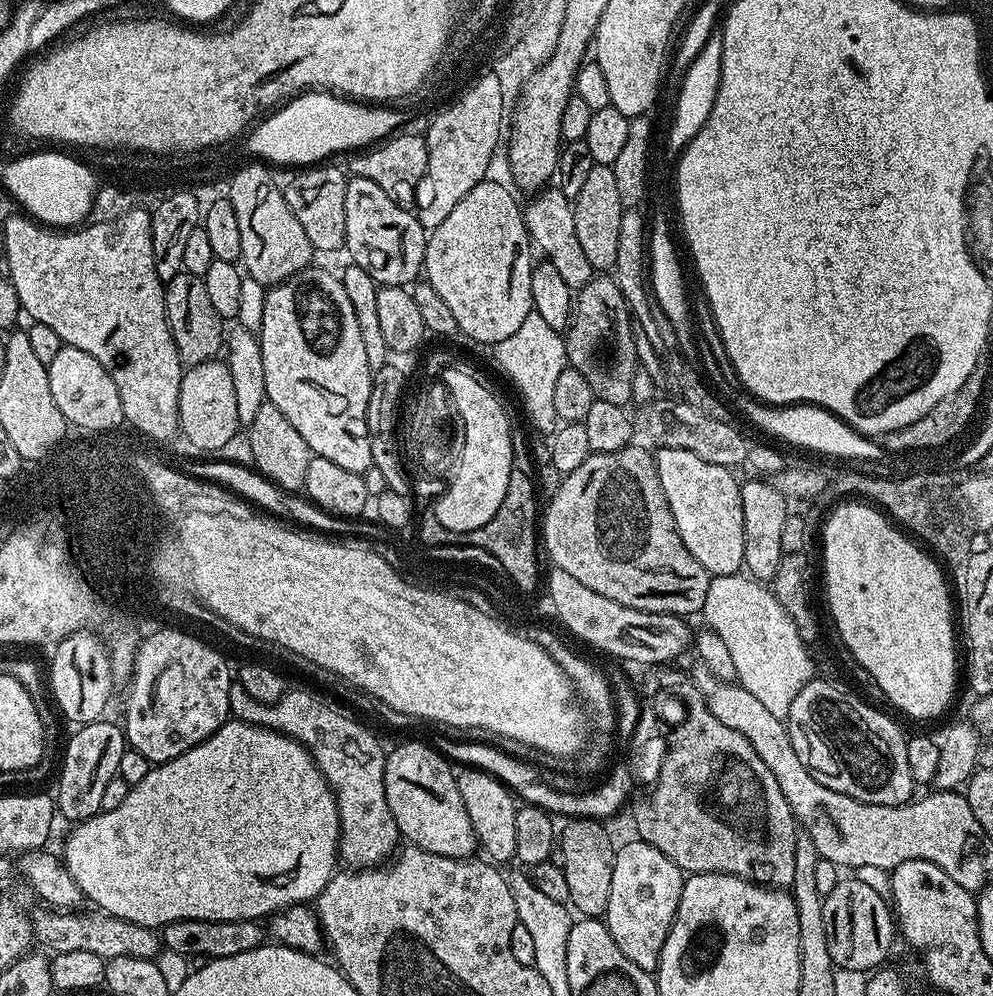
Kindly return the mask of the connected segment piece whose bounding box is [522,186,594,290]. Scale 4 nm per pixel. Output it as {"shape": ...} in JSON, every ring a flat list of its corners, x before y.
{"shape":[[548,186,543,190,535,193,531,197,529,204,523,205,524,225,528,227,528,235,535,247,540,248,543,259,550,262,558,270,558,275,566,281,566,286,574,290,585,288,593,278,594,269,590,258,586,258,585,252,582,251,582,245,578,243,578,230,574,222,576,209,573,201,562,194,559,187]]}

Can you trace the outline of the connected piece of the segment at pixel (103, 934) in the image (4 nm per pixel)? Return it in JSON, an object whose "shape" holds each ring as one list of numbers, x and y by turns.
{"shape":[[41,907,41,912,31,913,32,935,37,945,43,946,49,953,69,952,70,950,90,950,105,960,122,958,146,958,156,960,162,952,162,940,153,929,126,922,117,916,109,916,99,910,53,910]]}

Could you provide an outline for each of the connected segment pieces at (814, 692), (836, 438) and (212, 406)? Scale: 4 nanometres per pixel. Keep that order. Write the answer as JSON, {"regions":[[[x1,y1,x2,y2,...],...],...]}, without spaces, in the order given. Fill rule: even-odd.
{"regions":[[[813,678,790,702,786,723,794,754,802,758,802,766,815,780,838,794,882,806,909,803,914,785,906,758,906,732,886,713,871,708,852,692,843,692,838,685]],[[747,398,742,408,749,420,762,431,780,438,782,441,812,452,820,452,826,456,846,458,848,460,872,460,885,458,886,452,871,437,856,431,847,423,824,408,816,405,766,405,752,398]],[[217,358,215,360,207,360,206,362,202,362,201,364,194,364,191,365,185,371,184,376,180,380,180,393,178,394,178,418,180,419,180,430,179,435,181,437,185,436,186,439,189,440,190,443,193,444,194,447,197,448,200,452,214,452,210,454,216,454,219,448,228,448,231,445,232,440,237,434,241,431,242,425,238,418,238,411,237,411,237,403,235,402,234,396,234,387,233,387,233,379,230,378,230,370,228,369,225,361,223,359]]]}

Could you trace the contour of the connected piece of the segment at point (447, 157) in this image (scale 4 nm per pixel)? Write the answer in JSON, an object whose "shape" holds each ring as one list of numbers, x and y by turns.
{"shape":[[487,74,478,77,449,108,431,117,426,133,428,165,414,205,416,217,425,230,442,226,446,214,450,214,450,210,454,210,454,206,458,206,458,202,462,202,462,198,466,198,466,194,489,175,492,155,499,144,501,147,502,133,506,128,504,107,506,101,498,78]]}

